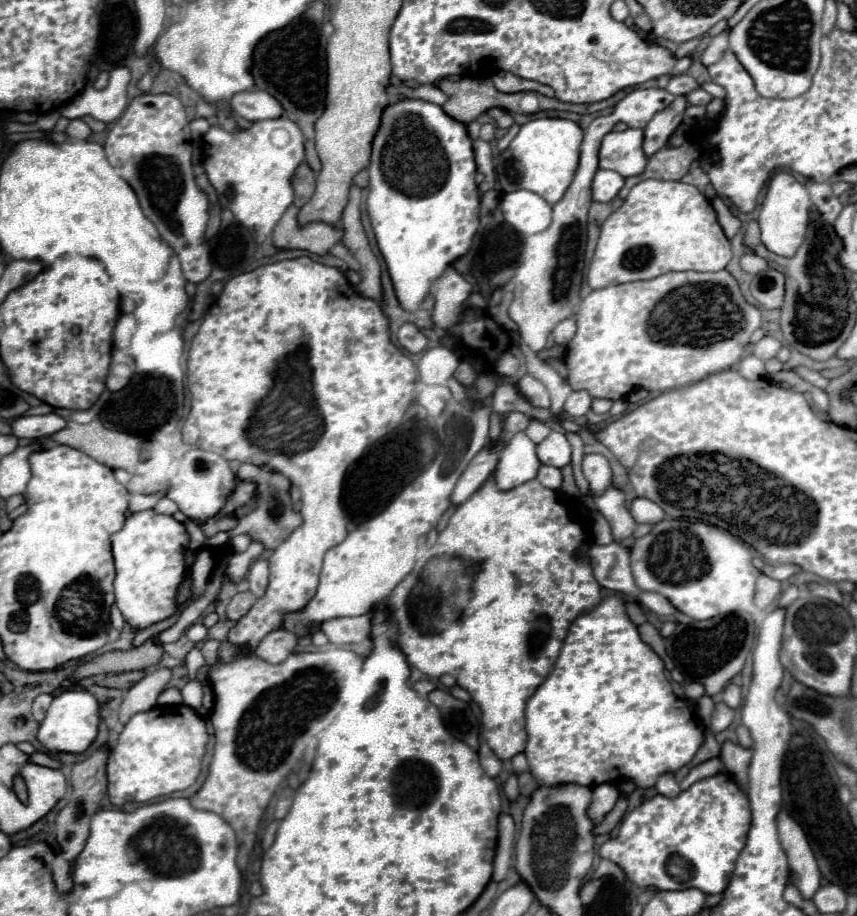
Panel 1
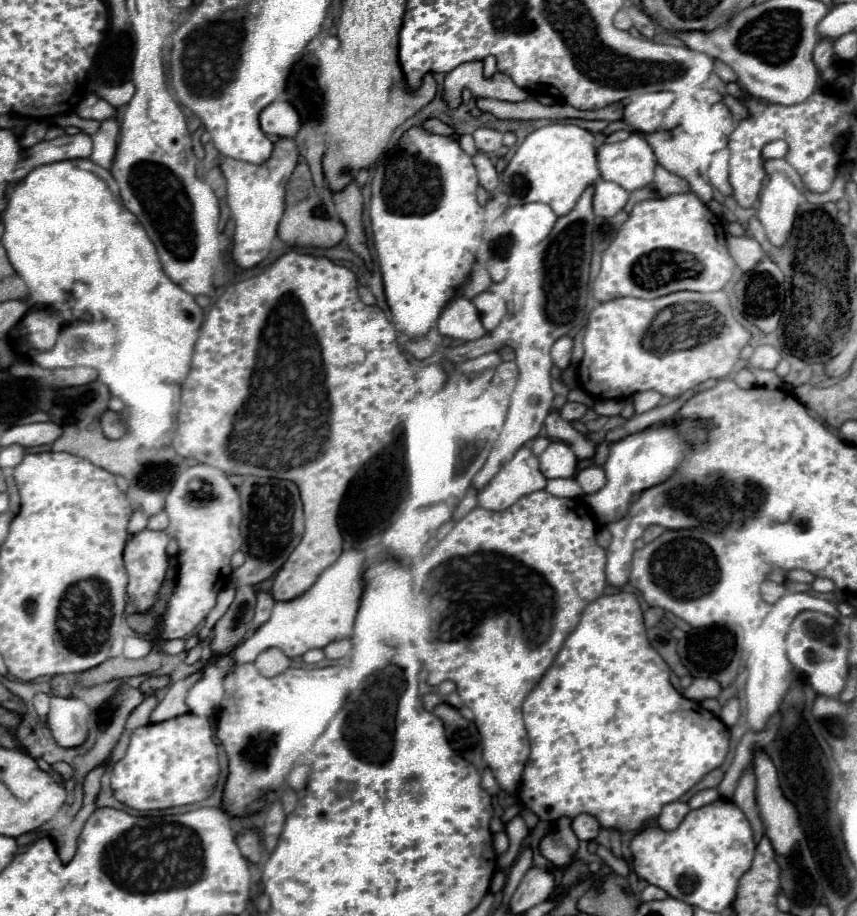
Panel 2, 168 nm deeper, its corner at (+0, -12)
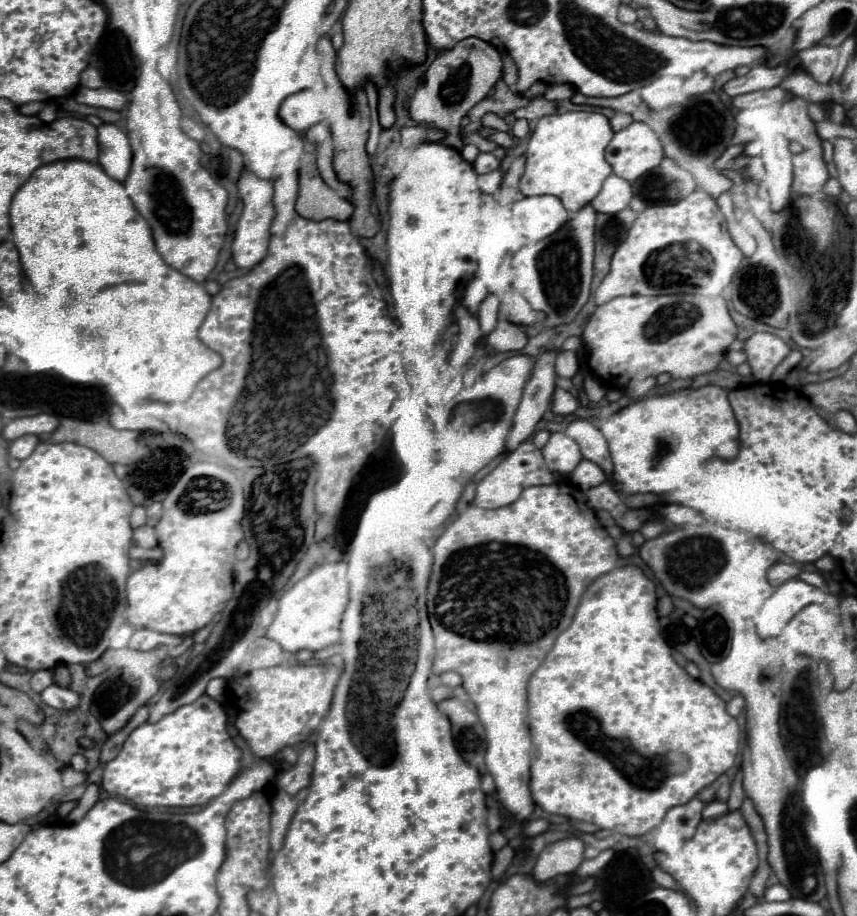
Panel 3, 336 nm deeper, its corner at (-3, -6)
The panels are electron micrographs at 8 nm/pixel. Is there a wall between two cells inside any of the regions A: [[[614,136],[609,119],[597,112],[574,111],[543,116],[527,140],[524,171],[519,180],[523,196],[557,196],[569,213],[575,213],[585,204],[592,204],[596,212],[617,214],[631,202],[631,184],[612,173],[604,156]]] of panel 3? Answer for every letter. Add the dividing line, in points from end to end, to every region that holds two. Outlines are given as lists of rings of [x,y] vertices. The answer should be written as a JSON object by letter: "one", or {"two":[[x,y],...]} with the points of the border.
{"A":{"two":[[611,172],[604,179],[600,189],[590,203]]}}

